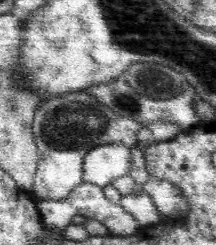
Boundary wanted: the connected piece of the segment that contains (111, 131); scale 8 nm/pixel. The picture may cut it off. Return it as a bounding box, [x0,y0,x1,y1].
[32,91,144,200]

